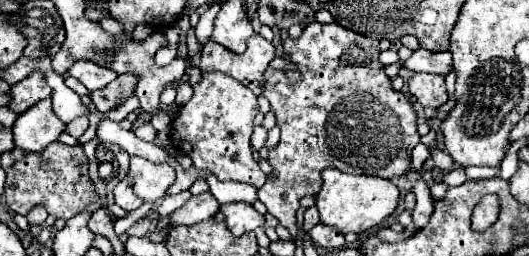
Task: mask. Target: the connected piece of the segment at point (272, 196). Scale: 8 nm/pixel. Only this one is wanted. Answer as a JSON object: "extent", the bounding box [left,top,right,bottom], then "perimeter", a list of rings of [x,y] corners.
{"extent":[258,23,420,237],"perimeter":[[[312,23],[304,29],[298,41],[284,41],[284,57],[296,63],[304,79],[288,81],[285,69],[266,69],[266,83],[262,87],[262,95],[266,95],[266,99],[270,101],[270,109],[276,115],[282,137],[280,143],[268,153],[268,163],[274,169],[274,175],[268,177],[264,187],[258,189],[258,199],[266,205],[268,213],[272,213],[280,221],[280,225],[290,229],[294,237],[298,237],[298,201],[304,195],[316,195],[320,191],[320,173],[326,167],[340,169],[342,173],[364,173],[384,179],[400,177],[410,169],[410,153],[420,143],[420,135],[416,131],[416,113],[410,99],[390,87],[390,79],[386,77],[384,67],[378,61],[378,53],[380,49],[376,39],[368,39],[338,23]]]}

